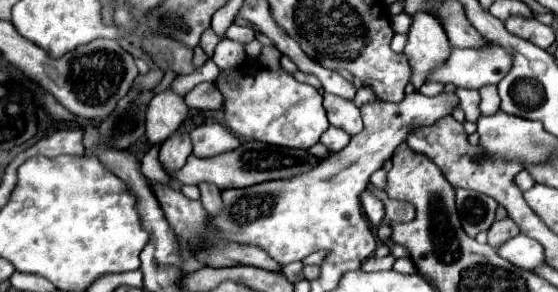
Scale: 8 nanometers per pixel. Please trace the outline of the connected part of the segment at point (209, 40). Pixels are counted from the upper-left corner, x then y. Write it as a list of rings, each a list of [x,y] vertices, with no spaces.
[[[208,28],[208,32],[206,32],[206,34],[202,36],[202,40],[200,40],[200,46],[202,46],[202,50],[204,50],[208,56],[212,56],[218,42],[220,42],[220,38],[214,34],[212,28]]]

